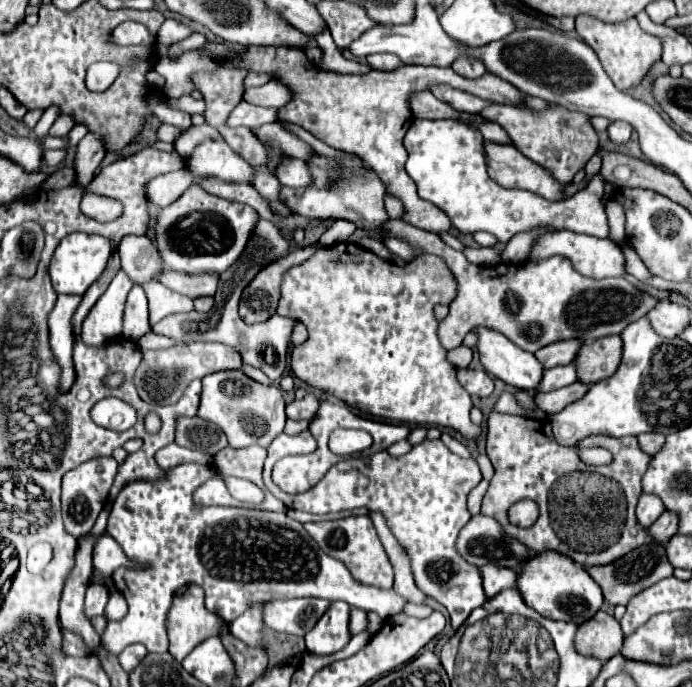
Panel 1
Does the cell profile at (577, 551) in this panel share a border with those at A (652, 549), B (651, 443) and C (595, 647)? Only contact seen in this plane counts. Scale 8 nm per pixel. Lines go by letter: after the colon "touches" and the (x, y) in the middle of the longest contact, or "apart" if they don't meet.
A: touches (619, 556)
B: touches (641, 448)
C: apart

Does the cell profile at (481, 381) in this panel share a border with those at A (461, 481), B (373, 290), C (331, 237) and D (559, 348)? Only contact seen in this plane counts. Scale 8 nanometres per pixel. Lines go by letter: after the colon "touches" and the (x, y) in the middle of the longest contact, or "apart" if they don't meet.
A: apart
B: touches (462, 385)
C: apart
D: apart

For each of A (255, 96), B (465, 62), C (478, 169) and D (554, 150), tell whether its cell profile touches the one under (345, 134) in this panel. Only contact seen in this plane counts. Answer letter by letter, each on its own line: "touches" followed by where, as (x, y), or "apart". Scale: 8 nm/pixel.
A: touches (289, 91)
B: touches (465, 76)
C: touches (414, 181)
D: touches (508, 104)

